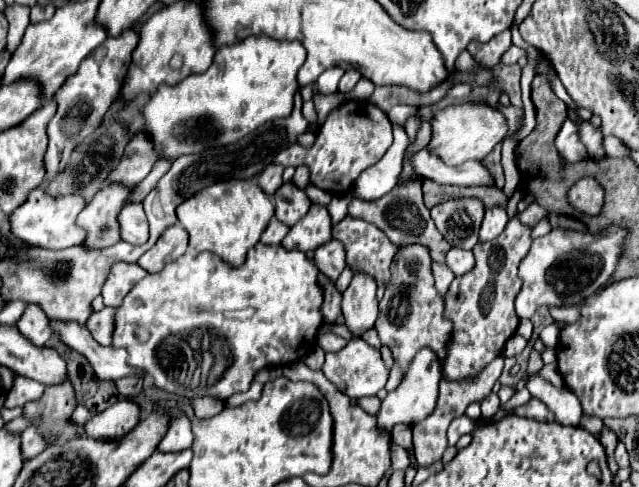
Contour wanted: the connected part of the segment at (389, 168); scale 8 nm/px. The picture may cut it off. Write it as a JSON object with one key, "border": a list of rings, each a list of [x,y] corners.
{"border":[[[394,124],[394,142],[388,148],[388,152],[370,168],[366,168],[354,182],[352,194],[364,200],[376,200],[384,196],[384,192],[390,192],[402,172],[402,156],[406,142],[406,132],[402,126]]]}

